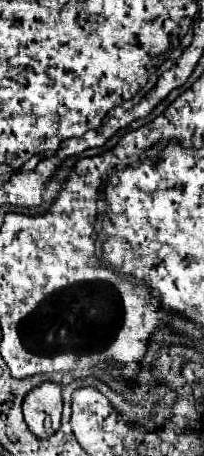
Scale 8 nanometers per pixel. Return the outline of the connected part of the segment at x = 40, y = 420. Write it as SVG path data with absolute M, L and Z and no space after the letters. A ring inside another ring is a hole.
M45 380L33 390L27 392L23 400L23 414L29 430L39 436L47 438L49 432L55 432L61 422L61 386L57 382ZM45 418L51 420L51 428L45 428Z

